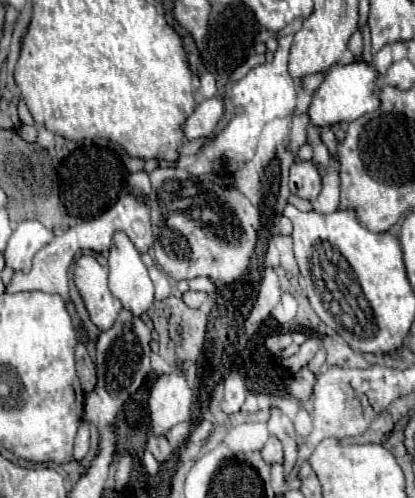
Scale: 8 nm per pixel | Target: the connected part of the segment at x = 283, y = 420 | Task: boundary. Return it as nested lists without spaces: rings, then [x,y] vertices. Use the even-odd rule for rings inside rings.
[[[272,409],[272,415],[268,419],[268,429],[274,437],[280,439],[280,443],[284,447],[284,475],[290,475],[290,471],[294,469],[296,459],[298,459],[294,425],[286,415],[282,415],[280,409]]]

